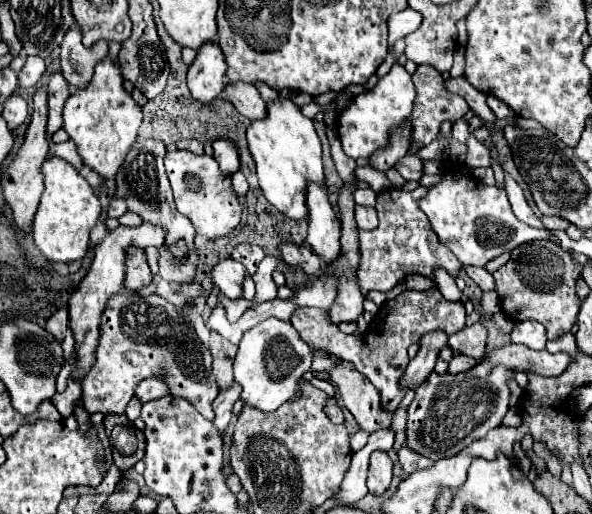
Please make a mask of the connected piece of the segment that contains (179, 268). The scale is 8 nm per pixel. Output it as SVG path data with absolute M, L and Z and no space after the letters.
M161 247L161 259L159 259L159 275L171 283L179 283L179 285L189 285L195 283L195 273L197 267L193 263L171 263L171 255L167 251L167 247Z

